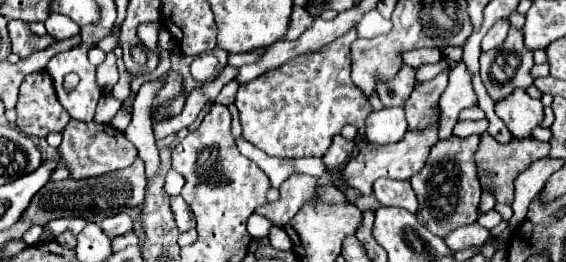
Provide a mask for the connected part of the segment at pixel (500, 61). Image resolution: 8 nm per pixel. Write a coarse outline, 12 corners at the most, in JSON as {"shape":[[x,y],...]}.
{"shape":[[511,26],[499,48],[481,54],[493,102],[533,84],[533,54]]}

